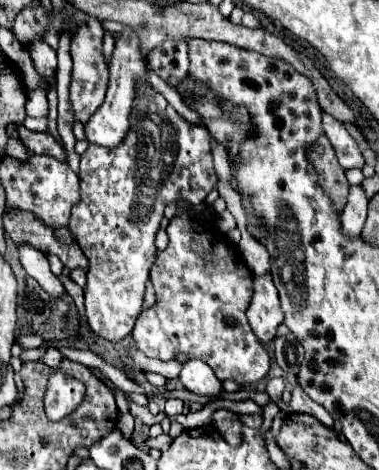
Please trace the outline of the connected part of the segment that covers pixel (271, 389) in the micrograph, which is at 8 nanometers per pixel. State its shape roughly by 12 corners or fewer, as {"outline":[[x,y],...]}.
{"outline":[[282,377],[268,381],[266,393],[280,401],[286,381]]}

